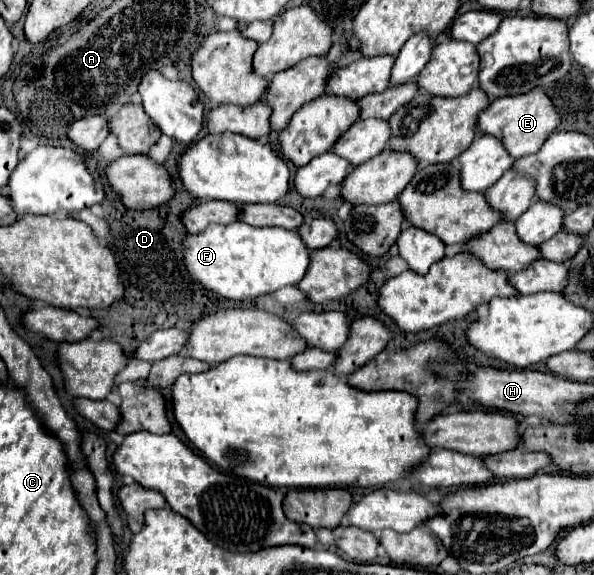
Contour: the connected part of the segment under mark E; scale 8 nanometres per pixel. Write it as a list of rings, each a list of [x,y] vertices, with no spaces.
[[[537,88],[537,90],[531,90],[527,94],[503,96],[503,98],[493,100],[485,110],[479,112],[477,134],[489,134],[489,136],[503,140],[505,150],[513,158],[521,158],[521,156],[529,156],[529,154],[539,152],[539,148],[543,146],[547,136],[557,128],[557,124],[559,124],[557,110],[553,108],[553,104],[545,96],[545,92],[541,88]]]

